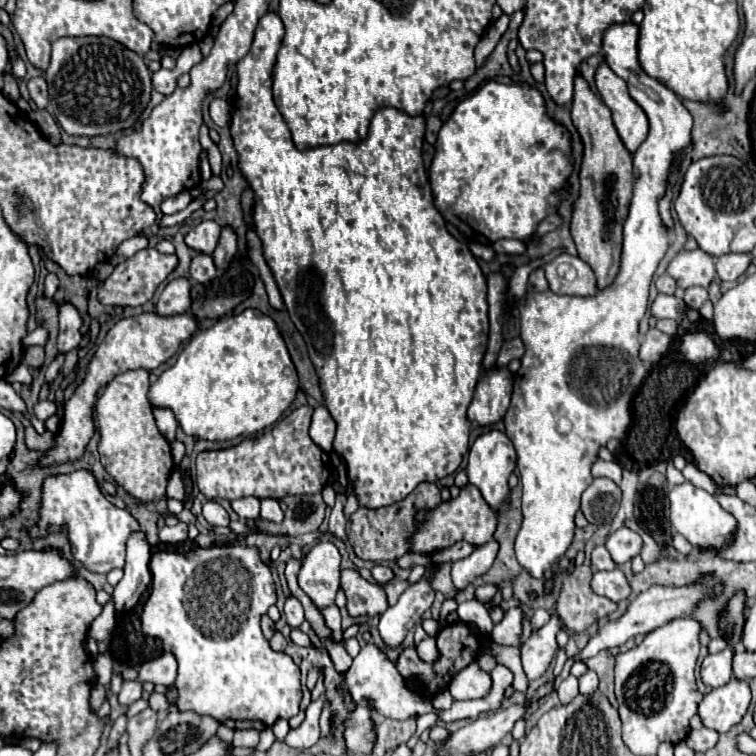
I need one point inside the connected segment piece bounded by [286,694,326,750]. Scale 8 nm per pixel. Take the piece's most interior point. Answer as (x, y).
(307, 734)

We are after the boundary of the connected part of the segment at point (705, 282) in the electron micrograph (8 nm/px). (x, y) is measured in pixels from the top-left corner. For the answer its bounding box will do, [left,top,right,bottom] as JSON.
[668,250,716,288]

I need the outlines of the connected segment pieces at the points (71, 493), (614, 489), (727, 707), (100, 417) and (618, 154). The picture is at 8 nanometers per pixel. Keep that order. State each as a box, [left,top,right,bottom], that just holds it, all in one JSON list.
[[30,472,140,572],[580,478,622,526],[698,678,750,734],[96,370,174,504],[570,74,632,288]]

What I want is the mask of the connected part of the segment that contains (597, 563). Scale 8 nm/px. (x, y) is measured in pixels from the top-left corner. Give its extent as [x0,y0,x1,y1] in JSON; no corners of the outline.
[592,546,616,570]

